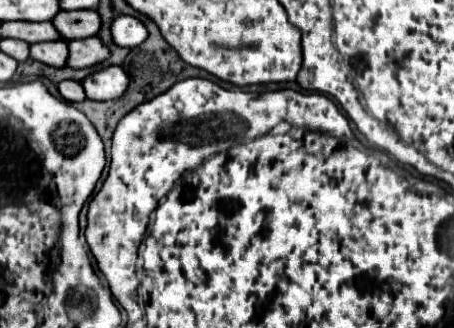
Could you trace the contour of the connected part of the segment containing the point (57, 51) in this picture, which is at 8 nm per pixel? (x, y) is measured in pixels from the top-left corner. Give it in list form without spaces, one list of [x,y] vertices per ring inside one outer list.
[[[61,40],[39,42],[39,44],[31,46],[31,58],[33,60],[45,62],[45,64],[55,66],[55,68],[61,68],[67,64],[67,54],[69,54],[67,42],[61,42]]]

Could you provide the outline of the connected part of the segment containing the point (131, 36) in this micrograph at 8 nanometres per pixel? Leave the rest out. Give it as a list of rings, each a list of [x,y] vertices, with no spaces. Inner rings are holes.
[[[117,16],[111,24],[111,34],[117,46],[135,48],[147,38],[147,28],[135,16]]]

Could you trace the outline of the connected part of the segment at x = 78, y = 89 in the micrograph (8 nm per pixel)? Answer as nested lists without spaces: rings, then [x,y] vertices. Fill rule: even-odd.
[[[63,80],[59,84],[59,92],[67,102],[83,102],[85,100],[83,84],[77,82],[77,80]]]

